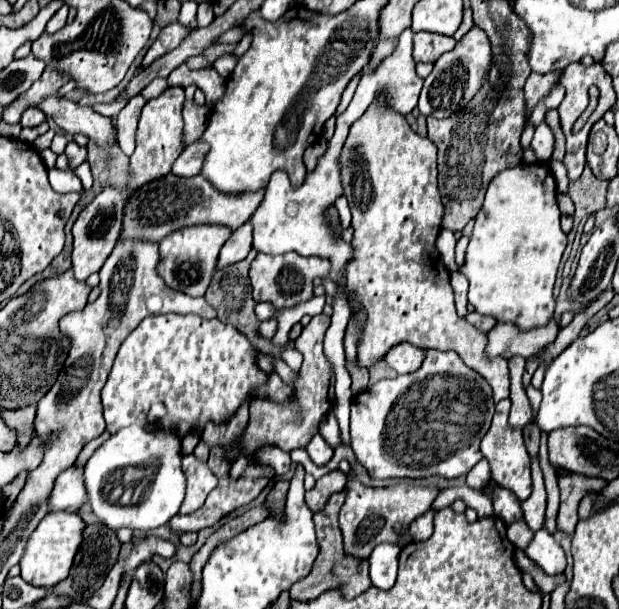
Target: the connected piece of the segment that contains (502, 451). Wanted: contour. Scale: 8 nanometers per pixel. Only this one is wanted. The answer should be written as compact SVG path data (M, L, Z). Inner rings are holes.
M504 399L496 405L496 413L492 419L492 427L482 439L482 455L488 459L492 469L492 479L496 485L510 489L520 501L528 499L532 493L532 479L530 479L530 455L524 447L522 427L512 427L508 423L508 411L510 411L510 399Z

